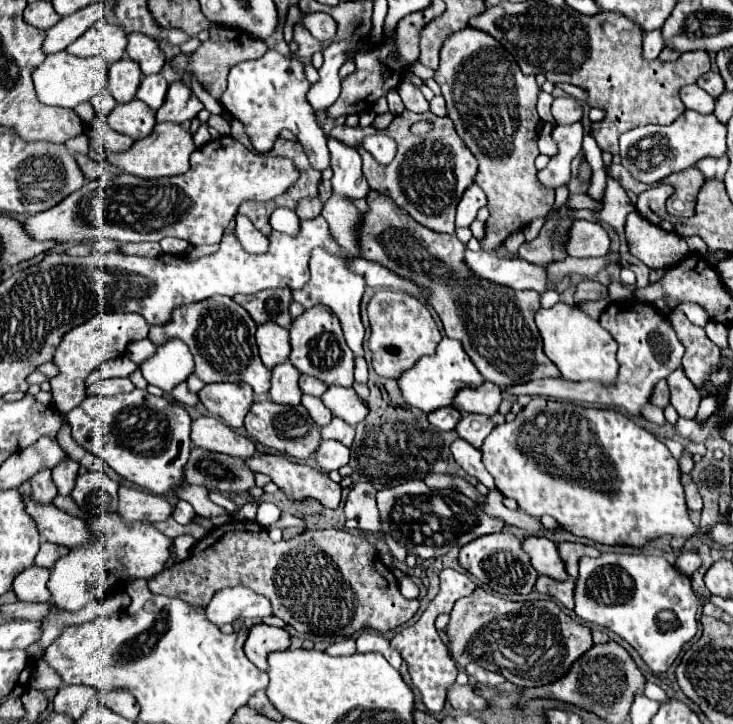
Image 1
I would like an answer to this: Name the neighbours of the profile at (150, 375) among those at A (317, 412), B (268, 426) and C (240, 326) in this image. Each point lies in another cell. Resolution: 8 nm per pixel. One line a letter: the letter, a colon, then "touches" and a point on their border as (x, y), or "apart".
A: apart
B: apart
C: touches (186, 345)

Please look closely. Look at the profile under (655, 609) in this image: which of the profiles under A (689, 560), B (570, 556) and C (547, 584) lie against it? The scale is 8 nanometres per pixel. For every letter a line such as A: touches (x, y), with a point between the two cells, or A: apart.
A: touches (680, 570)
B: touches (579, 561)
C: touches (574, 594)

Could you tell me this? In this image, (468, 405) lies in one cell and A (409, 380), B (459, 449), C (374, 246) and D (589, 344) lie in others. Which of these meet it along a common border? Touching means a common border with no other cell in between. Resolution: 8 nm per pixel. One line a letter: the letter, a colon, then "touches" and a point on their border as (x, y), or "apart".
A: touches (464, 389)
B: apart
C: touches (494, 383)
D: apart

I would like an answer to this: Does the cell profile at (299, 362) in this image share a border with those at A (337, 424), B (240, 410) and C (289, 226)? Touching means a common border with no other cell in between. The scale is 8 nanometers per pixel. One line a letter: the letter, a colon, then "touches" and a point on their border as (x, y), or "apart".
A: apart
B: apart
C: apart

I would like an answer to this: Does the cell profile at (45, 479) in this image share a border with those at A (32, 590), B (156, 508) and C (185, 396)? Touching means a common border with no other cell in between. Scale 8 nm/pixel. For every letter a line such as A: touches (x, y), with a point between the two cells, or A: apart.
A: apart
B: apart
C: apart

